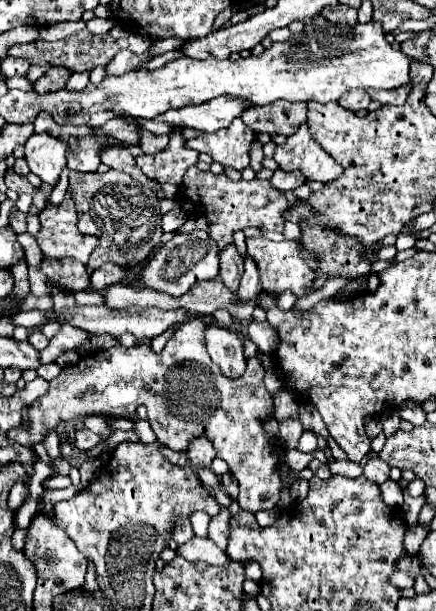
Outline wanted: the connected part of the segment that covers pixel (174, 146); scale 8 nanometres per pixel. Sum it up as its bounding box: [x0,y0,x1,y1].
[136,127,198,183]

